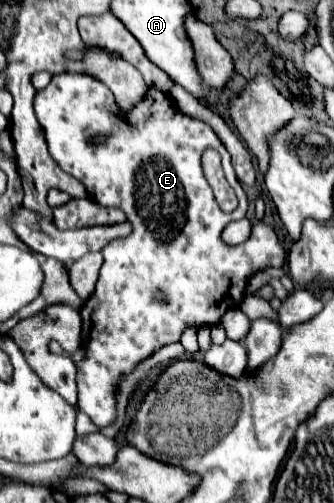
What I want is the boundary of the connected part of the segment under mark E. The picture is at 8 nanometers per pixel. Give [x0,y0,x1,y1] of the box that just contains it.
[34,73,286,427]

